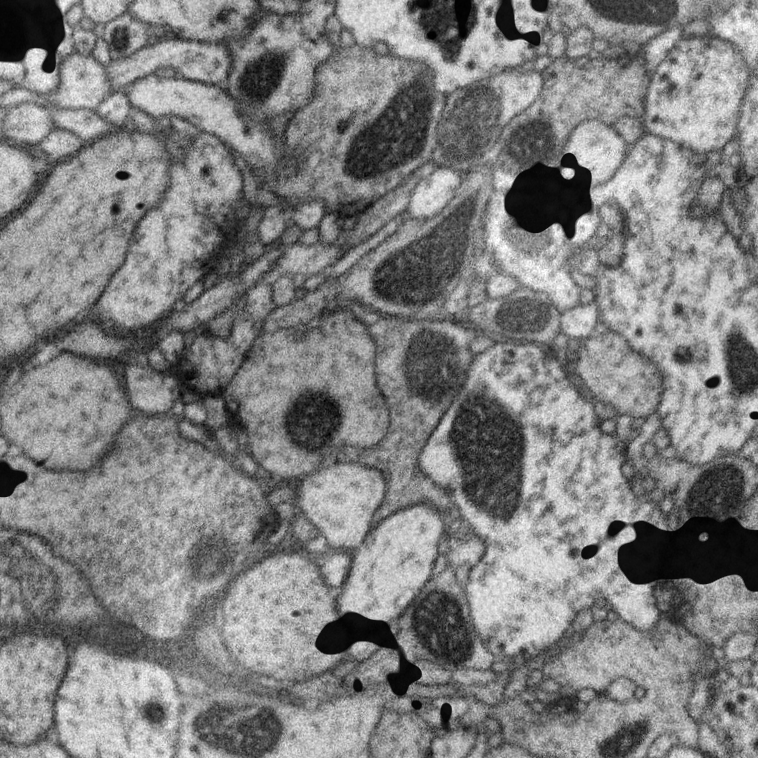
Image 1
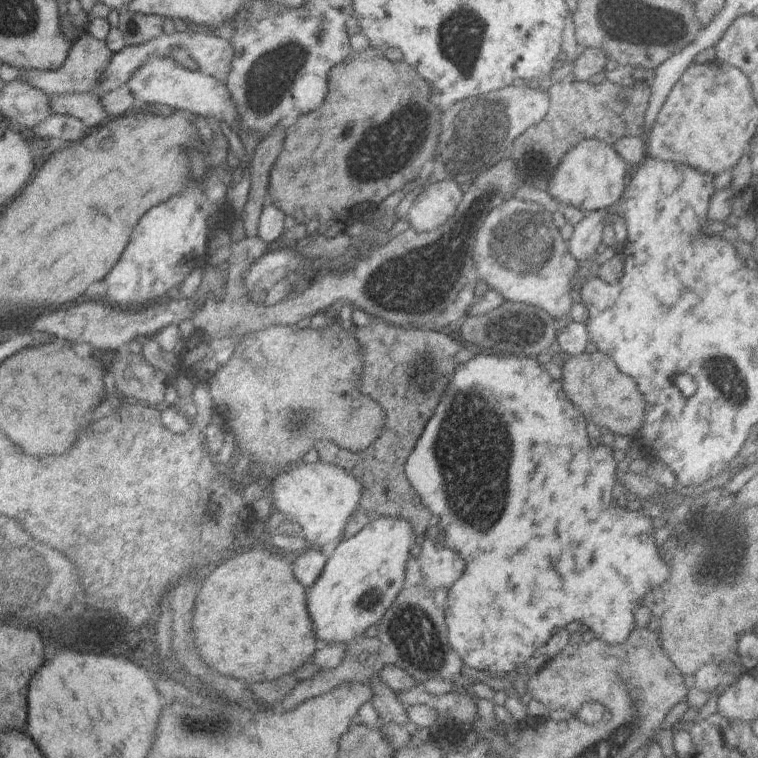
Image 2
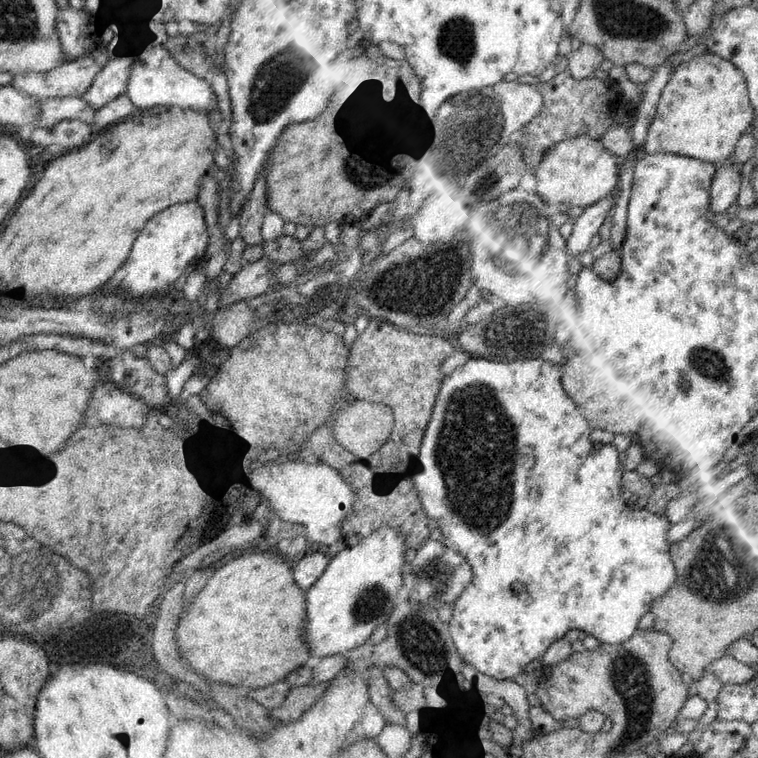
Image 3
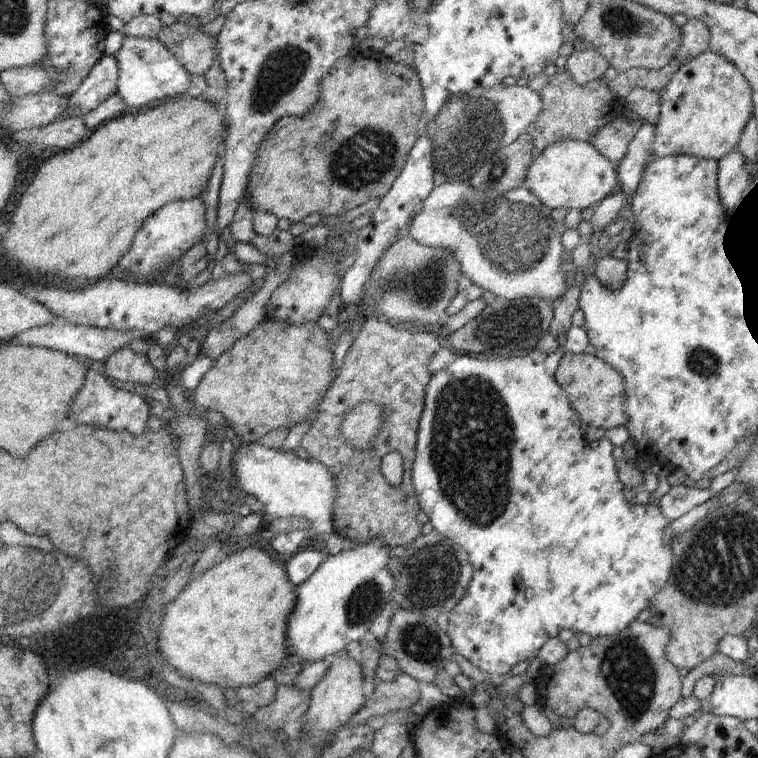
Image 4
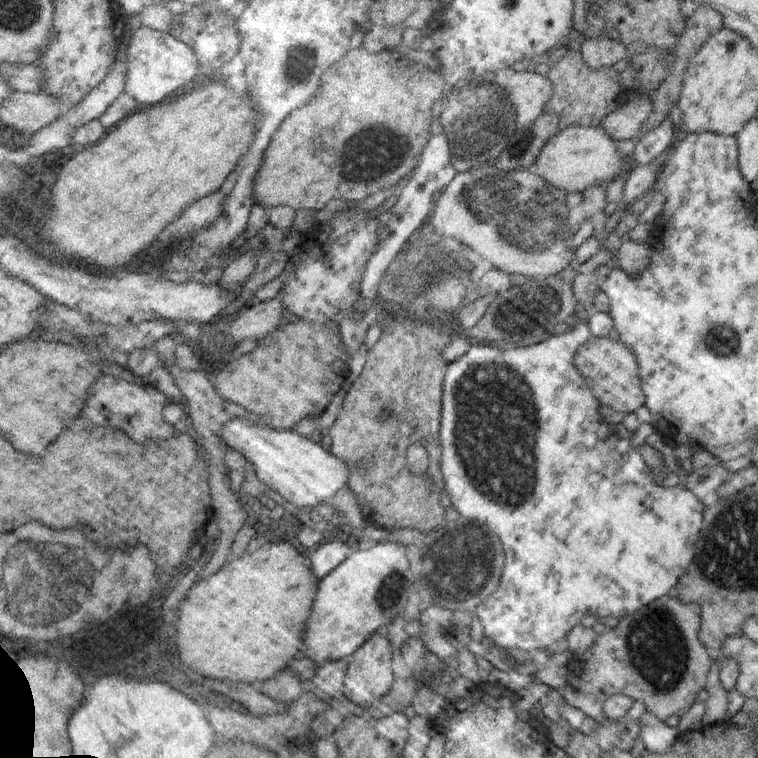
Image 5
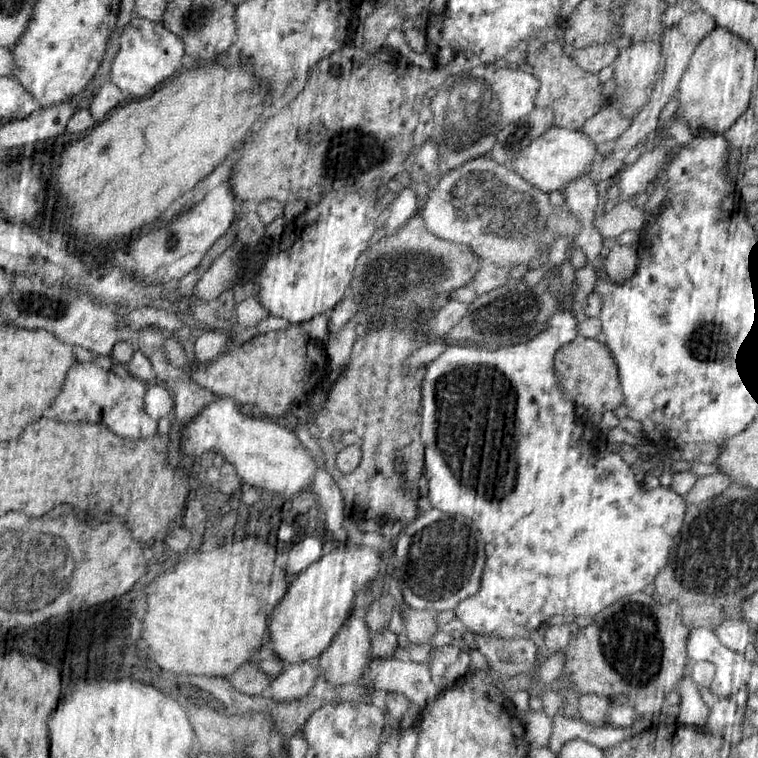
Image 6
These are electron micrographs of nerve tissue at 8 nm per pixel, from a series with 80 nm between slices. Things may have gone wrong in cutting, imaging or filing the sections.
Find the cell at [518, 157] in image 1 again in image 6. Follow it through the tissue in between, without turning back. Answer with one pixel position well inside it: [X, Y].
[575, 97]

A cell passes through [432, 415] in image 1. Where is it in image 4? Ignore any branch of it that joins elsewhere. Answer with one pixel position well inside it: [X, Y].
[385, 365]

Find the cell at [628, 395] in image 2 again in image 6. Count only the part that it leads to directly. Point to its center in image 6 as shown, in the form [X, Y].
[587, 371]

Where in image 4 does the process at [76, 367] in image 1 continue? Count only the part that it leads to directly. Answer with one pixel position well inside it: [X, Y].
[18, 397]

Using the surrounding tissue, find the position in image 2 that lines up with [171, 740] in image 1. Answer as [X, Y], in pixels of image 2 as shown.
[139, 730]

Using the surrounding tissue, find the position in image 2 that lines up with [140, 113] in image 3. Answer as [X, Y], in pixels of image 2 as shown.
[136, 109]

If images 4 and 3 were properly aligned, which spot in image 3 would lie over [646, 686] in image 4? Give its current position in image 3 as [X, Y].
[650, 690]

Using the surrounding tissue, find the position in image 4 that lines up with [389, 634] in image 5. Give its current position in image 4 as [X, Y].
[358, 645]

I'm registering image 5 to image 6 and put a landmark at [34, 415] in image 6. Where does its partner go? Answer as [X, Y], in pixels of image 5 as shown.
[51, 428]

